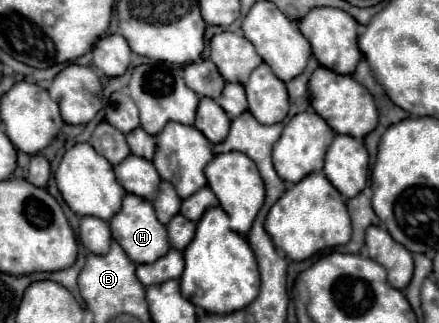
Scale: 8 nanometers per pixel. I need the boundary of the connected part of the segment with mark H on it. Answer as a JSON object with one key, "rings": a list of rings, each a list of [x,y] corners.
{"rings":[[[132,193],[124,197],[120,211],[116,213],[116,217],[110,219],[110,229],[112,229],[112,237],[120,243],[120,247],[128,253],[128,257],[134,263],[152,263],[160,259],[164,253],[168,253],[170,249],[166,227],[156,219],[152,203]]]}

